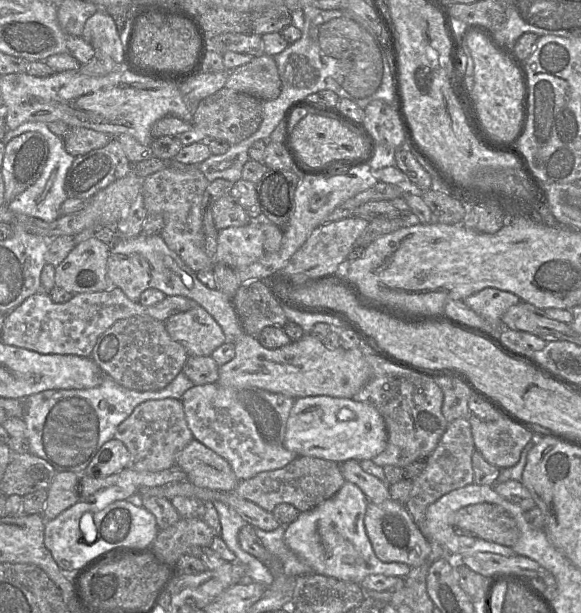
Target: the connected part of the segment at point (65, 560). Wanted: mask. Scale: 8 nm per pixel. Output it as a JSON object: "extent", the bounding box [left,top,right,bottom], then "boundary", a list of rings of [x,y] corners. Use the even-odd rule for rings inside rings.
{"extent":[44,499,158,575],"boundary":[[[137,499],[116,501],[97,512],[92,511],[89,502],[80,500],[56,518],[45,521],[44,544],[57,565],[72,575],[107,552],[151,552],[158,532],[154,515]]]}

